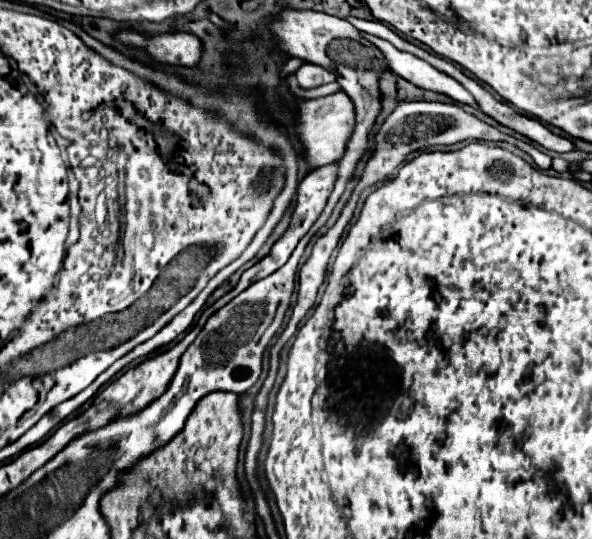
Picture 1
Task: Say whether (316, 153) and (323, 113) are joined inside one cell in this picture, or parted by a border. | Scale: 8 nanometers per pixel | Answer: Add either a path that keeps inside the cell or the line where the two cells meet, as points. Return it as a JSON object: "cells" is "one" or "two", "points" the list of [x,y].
{"cells":"one","points":[[316,132]]}

